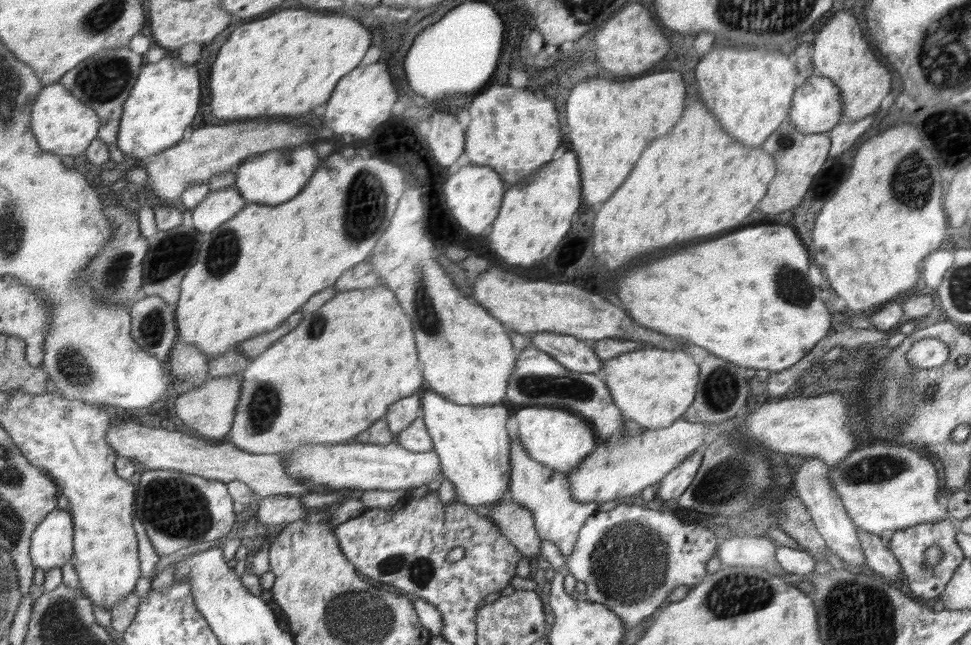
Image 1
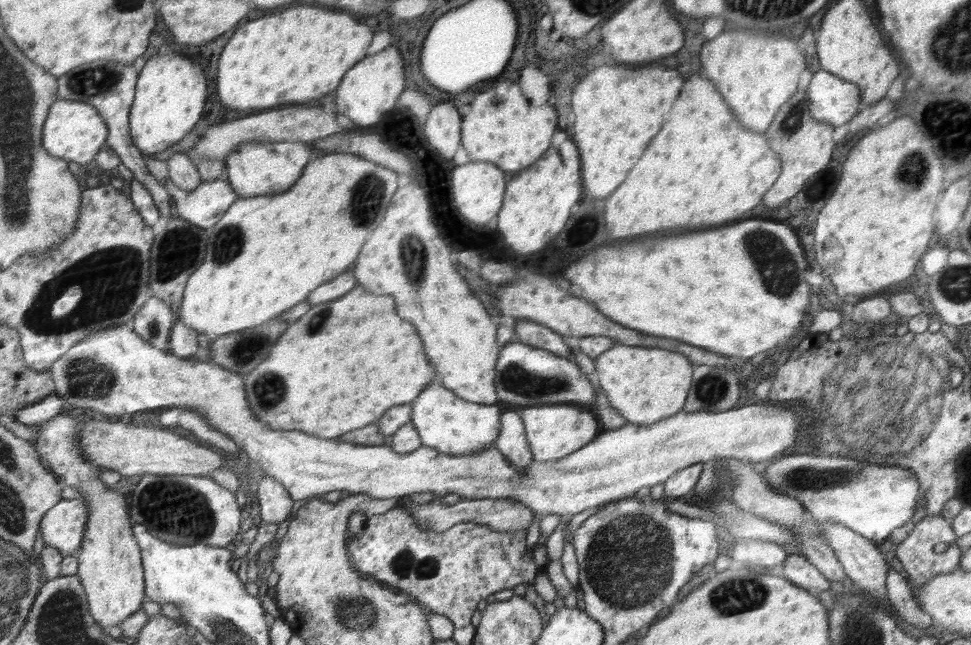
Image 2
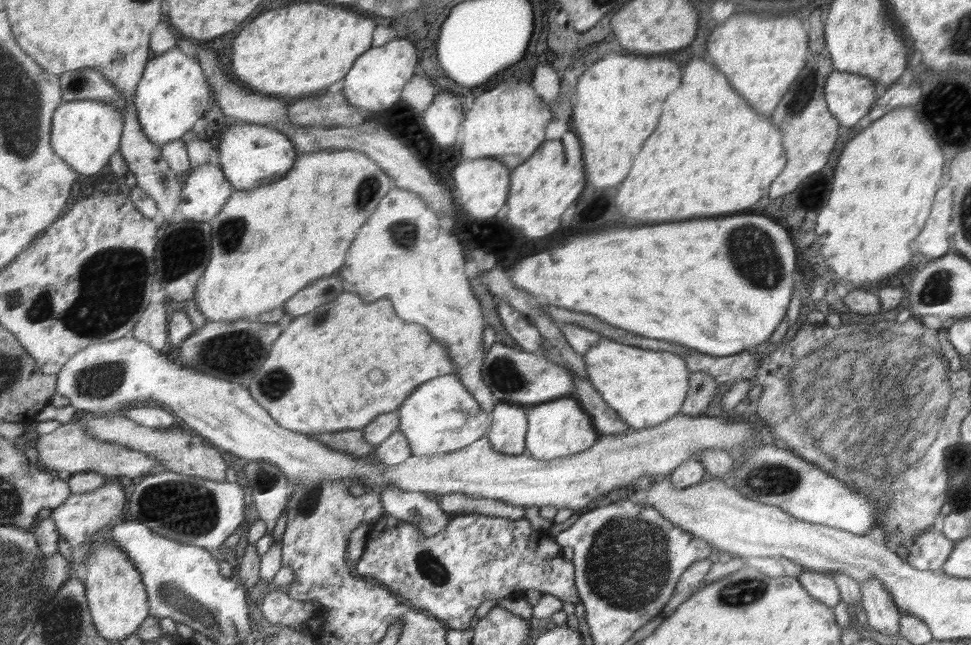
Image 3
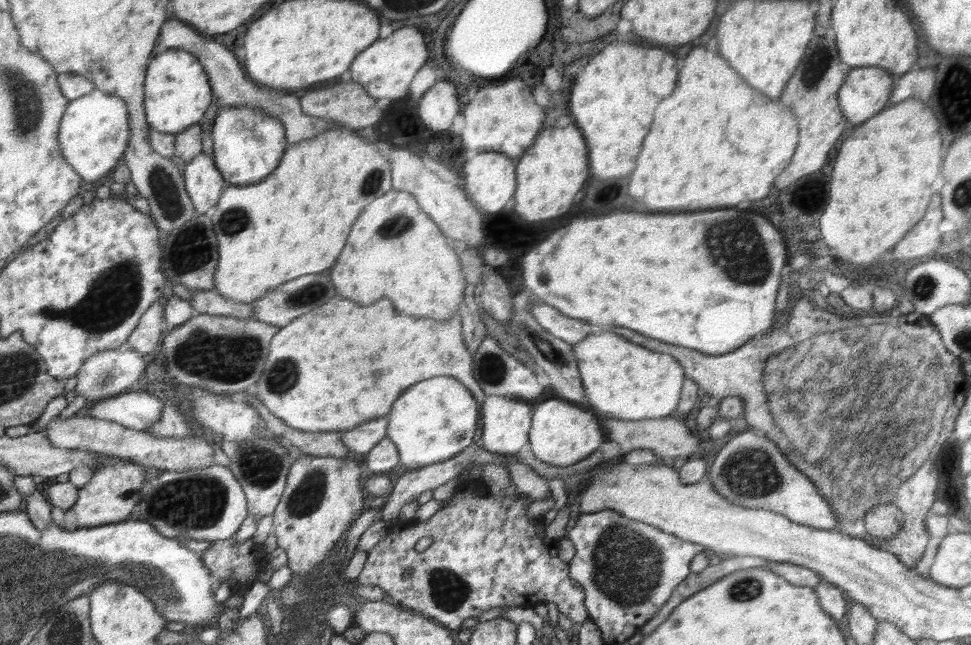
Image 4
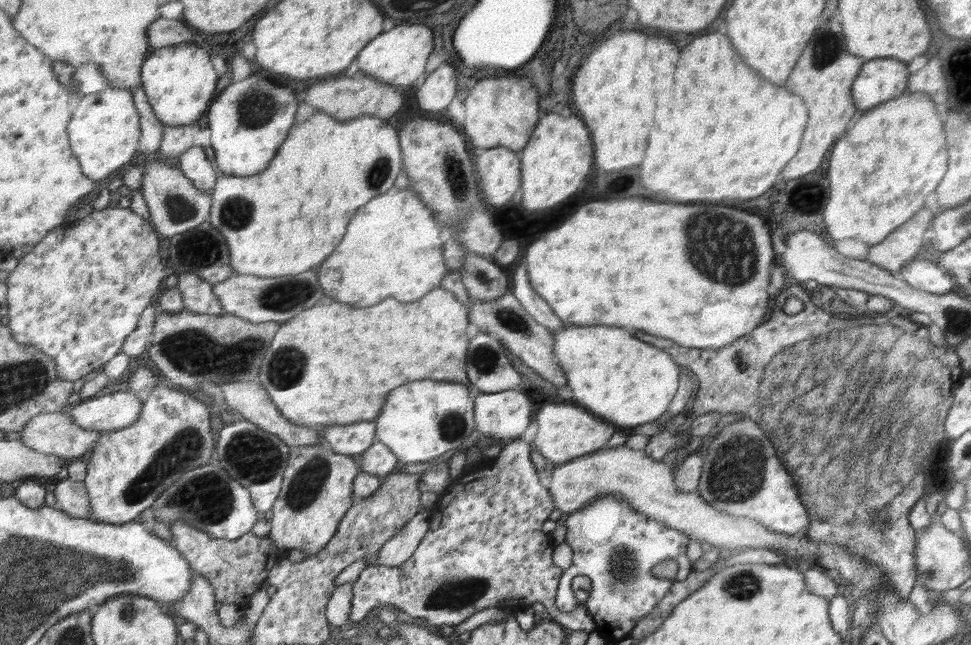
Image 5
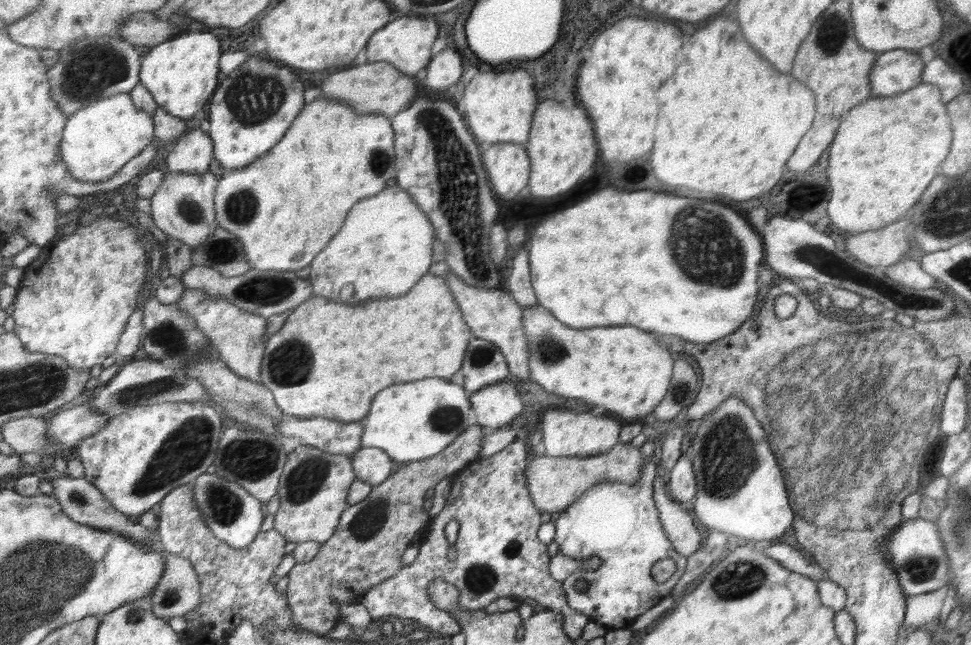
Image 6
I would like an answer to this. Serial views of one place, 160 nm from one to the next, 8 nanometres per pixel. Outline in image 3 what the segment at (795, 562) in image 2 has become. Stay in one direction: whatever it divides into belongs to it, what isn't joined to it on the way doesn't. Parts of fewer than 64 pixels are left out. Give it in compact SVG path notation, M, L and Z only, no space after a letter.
M803 569L797 580L808 595L832 609L841 601L838 587L827 573Z

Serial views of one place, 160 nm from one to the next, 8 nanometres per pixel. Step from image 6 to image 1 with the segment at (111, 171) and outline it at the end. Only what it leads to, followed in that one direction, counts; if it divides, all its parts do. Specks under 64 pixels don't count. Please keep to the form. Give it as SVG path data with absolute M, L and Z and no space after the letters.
M49 84L42 88L34 100L32 122L34 136L42 150L54 152L54 155L78 157L82 155L99 134L101 120L92 107L82 103L60 84Z

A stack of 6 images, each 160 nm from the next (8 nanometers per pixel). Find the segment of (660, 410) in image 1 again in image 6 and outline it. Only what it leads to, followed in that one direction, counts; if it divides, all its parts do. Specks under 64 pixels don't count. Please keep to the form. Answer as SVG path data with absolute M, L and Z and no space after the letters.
M532 305L531 307L522 308L522 328L527 340L528 355L528 368L529 377L535 383L542 386L546 392L554 392L554 394L560 394L560 396L566 396L566 398L582 398L586 402L592 402L596 406L604 406L606 410L612 410L610 415L615 418L622 418L624 422L632 422L643 420L648 414L656 410L658 402L662 402L665 398L665 394L669 391L669 384L673 380L673 364L676 362L676 357L670 350L662 348L655 337L652 338L648 332L638 330L638 328L630 325L614 326L614 328L572 328L570 325L564 324L559 321L557 317L553 315L547 308L540 305Z

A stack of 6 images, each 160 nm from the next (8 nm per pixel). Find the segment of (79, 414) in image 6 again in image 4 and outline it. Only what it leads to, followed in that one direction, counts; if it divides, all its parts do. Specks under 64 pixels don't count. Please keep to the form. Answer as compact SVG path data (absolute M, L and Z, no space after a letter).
M132 391L89 405L84 414L98 420L117 422L126 428L145 430L159 421L163 402L151 392Z

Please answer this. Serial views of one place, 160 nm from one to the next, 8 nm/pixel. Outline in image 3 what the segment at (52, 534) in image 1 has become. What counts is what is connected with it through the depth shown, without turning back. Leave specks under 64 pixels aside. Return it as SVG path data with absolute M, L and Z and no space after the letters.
M119 478L109 479L100 488L87 493L71 494L60 507L54 508L51 517L55 520L55 525L59 536L66 539L73 548L90 542L94 535L111 526L116 520L114 516L126 512L126 496L124 487Z

